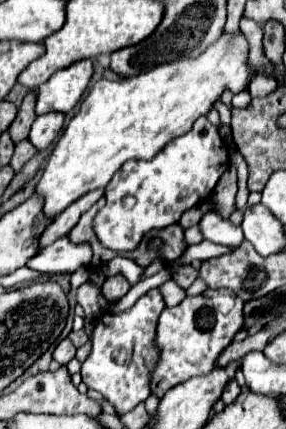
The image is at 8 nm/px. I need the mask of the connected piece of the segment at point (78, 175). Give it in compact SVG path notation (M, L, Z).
M225 33L199 57L161 63L121 81L99 79L47 159L37 185L37 195L45 197L45 215L55 217L85 193L105 189L125 161L153 159L165 143L191 131L193 123L215 107L225 89L233 95L247 91L249 81L259 73L265 71L249 61L247 37Z

